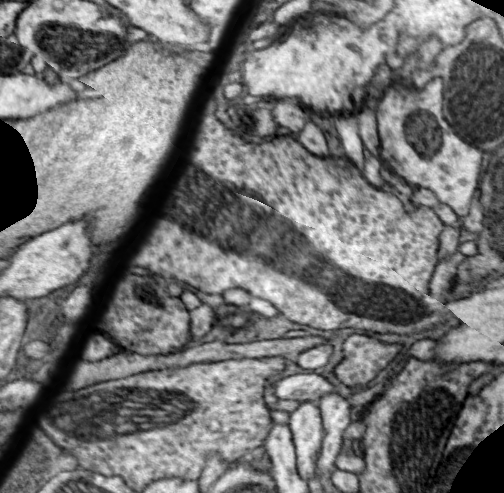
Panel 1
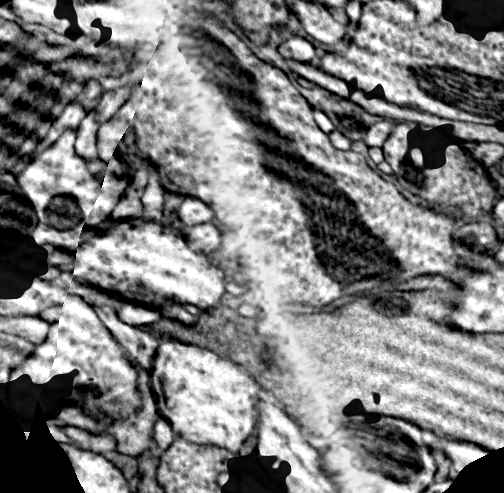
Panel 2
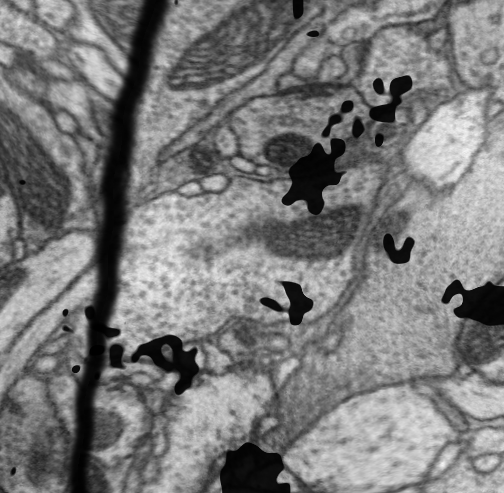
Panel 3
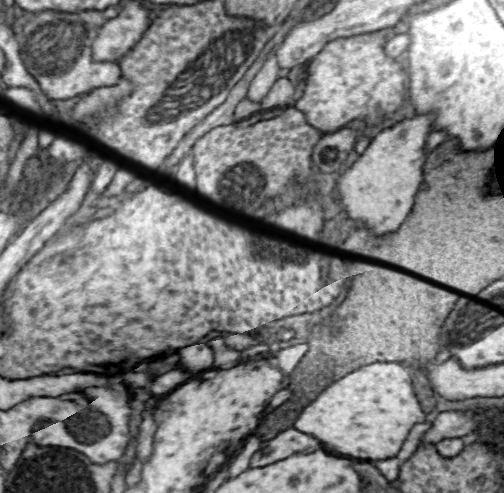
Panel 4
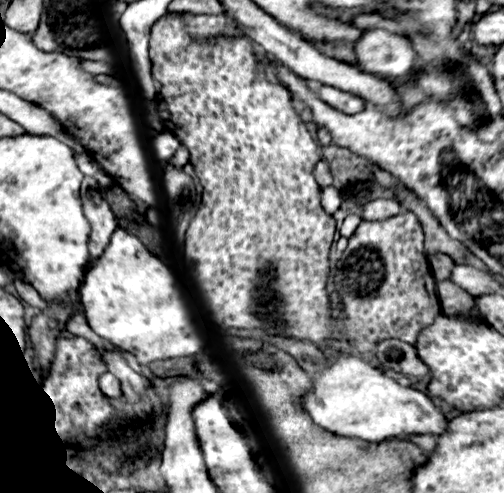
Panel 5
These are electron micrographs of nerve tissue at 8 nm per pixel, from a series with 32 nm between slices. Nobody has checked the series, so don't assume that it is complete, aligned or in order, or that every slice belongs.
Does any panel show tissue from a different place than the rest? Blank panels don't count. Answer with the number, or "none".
none

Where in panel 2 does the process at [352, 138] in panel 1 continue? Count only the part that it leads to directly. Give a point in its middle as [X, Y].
[152, 202]

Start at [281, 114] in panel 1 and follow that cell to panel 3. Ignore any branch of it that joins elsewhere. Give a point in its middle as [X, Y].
[221, 363]

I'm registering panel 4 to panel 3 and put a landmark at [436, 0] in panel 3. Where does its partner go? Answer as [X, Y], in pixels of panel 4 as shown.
[392, 9]

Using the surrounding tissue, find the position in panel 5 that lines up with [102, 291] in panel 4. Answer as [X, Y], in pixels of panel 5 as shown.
[234, 110]

